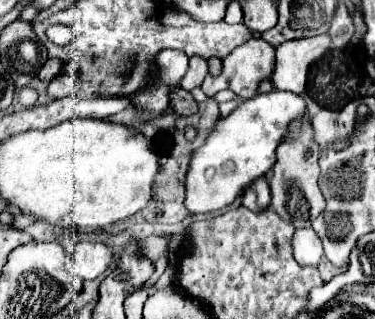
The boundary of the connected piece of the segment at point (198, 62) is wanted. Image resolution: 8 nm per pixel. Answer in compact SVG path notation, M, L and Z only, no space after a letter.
M196 55L196 57L190 57L190 67L188 67L188 73L186 73L186 77L182 79L180 87L192 91L194 87L200 87L200 85L202 85L202 81L204 81L206 75L208 75L206 59L202 59L202 57L198 57L198 55Z

